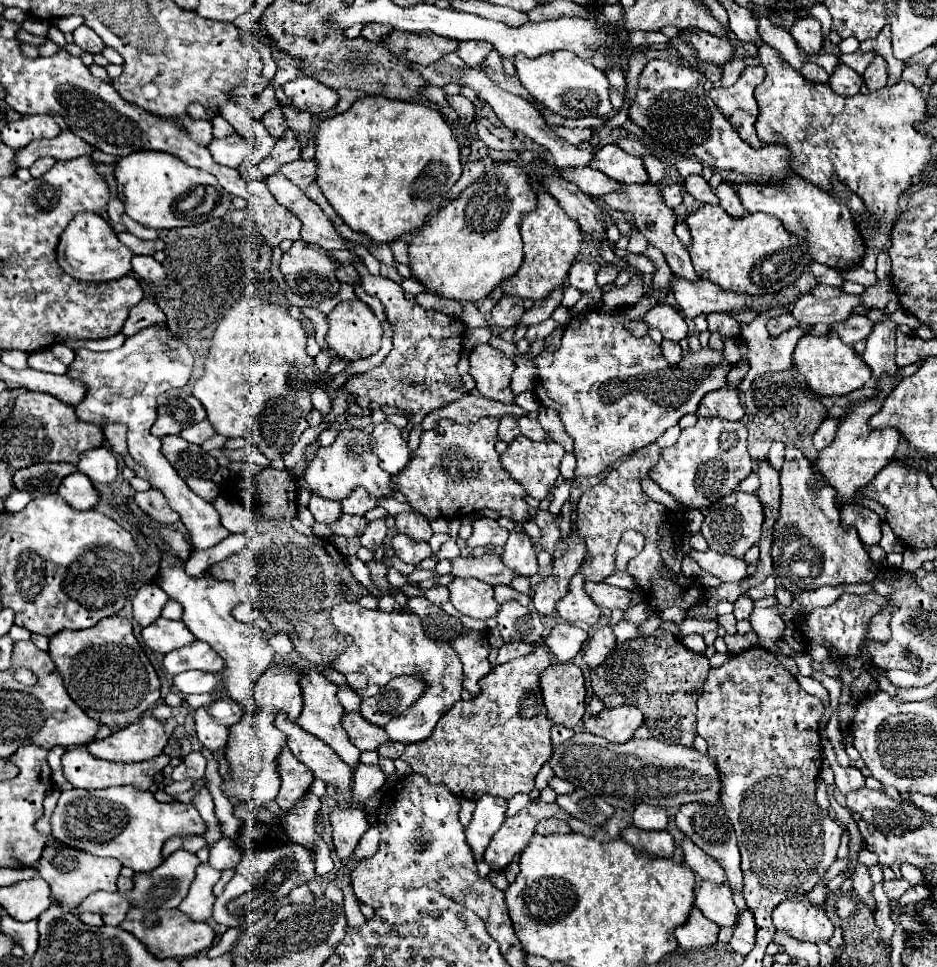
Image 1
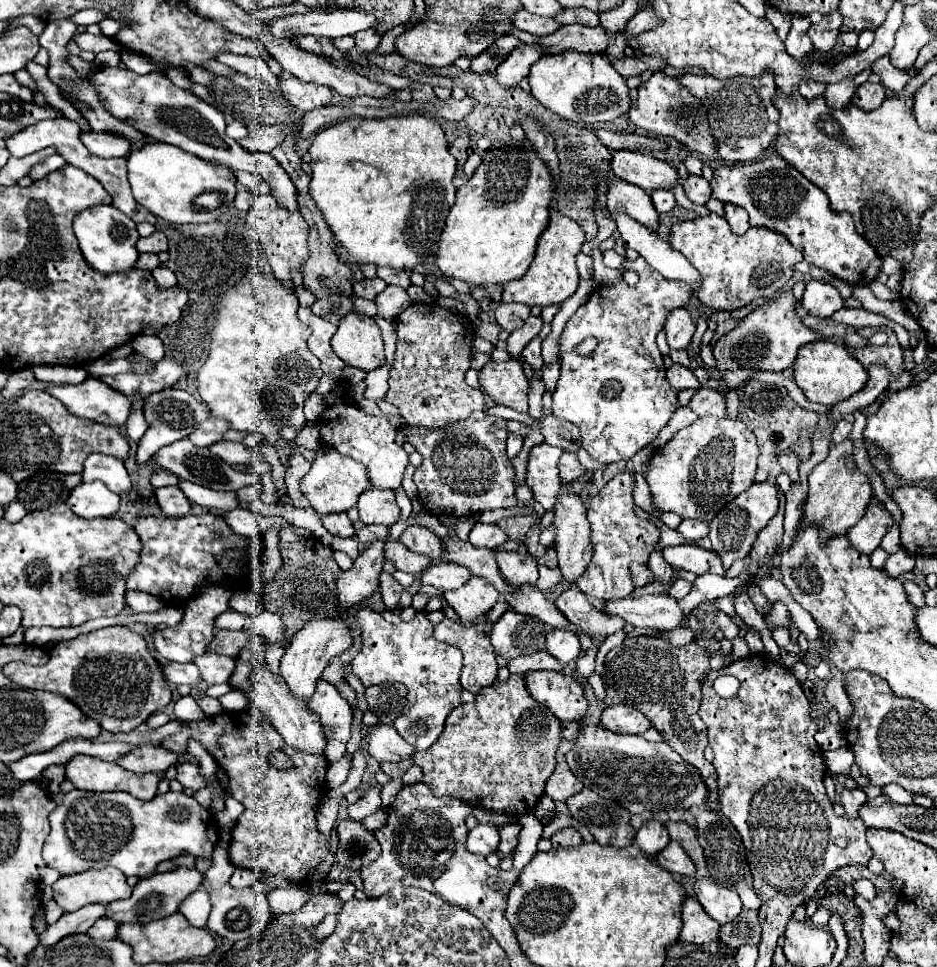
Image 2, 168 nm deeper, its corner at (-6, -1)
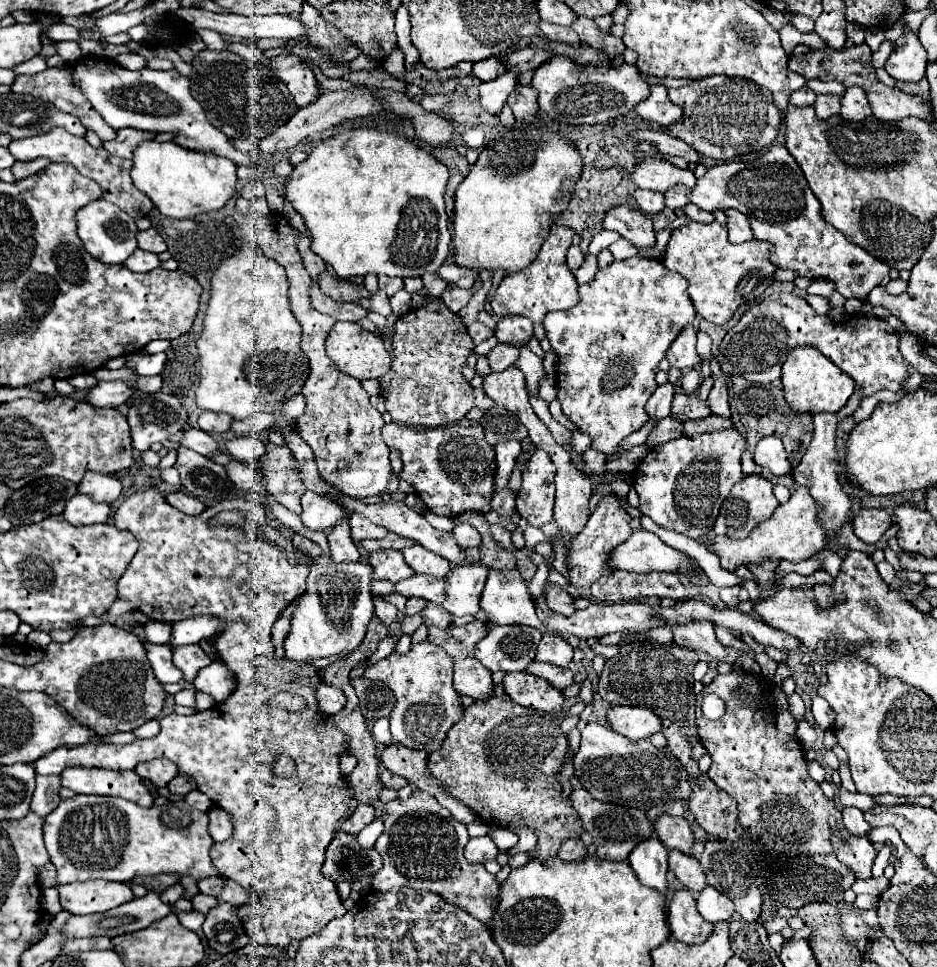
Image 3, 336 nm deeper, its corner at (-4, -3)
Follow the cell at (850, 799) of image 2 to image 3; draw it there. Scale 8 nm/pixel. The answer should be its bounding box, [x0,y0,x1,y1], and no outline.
[843,807,871,837]

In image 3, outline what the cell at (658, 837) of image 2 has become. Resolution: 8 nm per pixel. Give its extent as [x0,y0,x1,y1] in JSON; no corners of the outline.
[629,837,667,895]

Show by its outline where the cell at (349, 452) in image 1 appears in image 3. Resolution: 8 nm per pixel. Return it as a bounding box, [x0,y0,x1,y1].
[301,491,345,531]

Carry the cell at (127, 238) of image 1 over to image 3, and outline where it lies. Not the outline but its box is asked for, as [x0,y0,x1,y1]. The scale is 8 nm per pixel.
[137,227,167,253]

